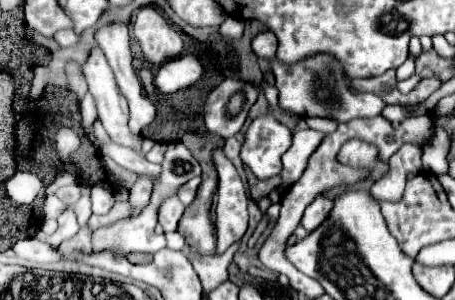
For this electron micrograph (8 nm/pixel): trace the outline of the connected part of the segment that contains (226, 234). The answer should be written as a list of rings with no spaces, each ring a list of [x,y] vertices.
[[[215,147],[211,155],[217,177],[219,177],[219,189],[217,189],[217,255],[221,255],[231,243],[243,237],[247,229],[247,195],[245,185],[241,181],[241,175],[233,167],[233,163],[225,157],[223,147]]]

